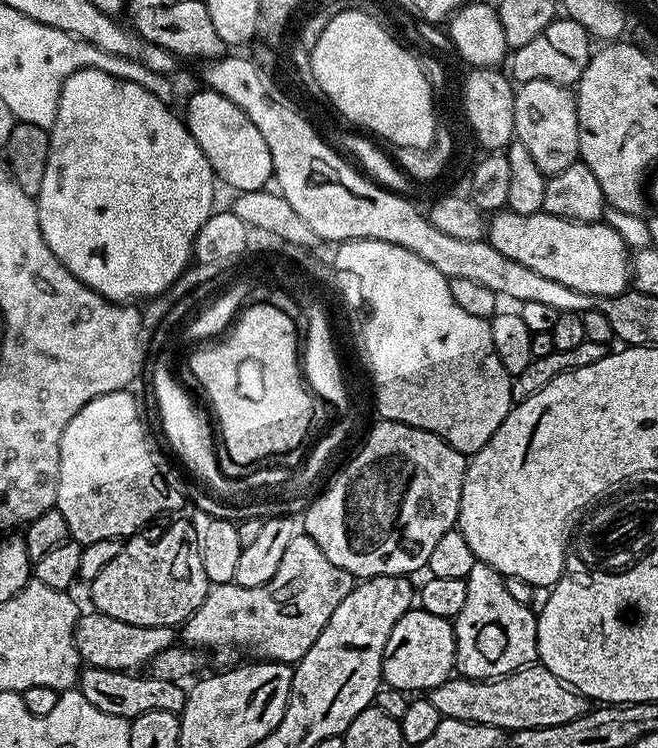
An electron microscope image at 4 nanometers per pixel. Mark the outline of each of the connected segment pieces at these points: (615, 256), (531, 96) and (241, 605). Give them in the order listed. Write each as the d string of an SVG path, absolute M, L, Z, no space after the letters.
M501 210L491 217L486 224L486 239L498 250L498 254L506 254L506 258L514 258L514 262L522 262L522 266L551 278L553 282L562 282L562 286L570 286L582 294L591 296L617 296L630 288L630 250L626 242L622 242L622 234L603 222L595 224L576 224L572 220L554 218L542 210L534 214L518 214Z
M535 80L519 85L515 89L514 126L515 139L530 150L530 158L538 162L538 170L546 174L566 170L566 166L577 163L578 146L578 110L576 97L571 87L545 80Z
M297 534L290 538L290 546L286 546L286 554L282 554L282 562L278 562L270 582L249 588L235 582L211 585L202 606L182 625L183 643L197 650L237 644L249 648L256 655L253 657L261 661L295 665L318 642L318 634L326 630L330 614L338 610L353 586L354 577L342 566L334 566L314 538Z

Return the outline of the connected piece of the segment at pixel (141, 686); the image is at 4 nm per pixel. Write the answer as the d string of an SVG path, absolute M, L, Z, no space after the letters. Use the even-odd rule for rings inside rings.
M85 667L78 677L78 690L102 710L102 714L114 714L131 722L138 714L150 714L150 710L166 710L177 714L186 706L188 693L183 683L154 678L151 674L129 674L118 670ZM144 675L144 676L140 676Z

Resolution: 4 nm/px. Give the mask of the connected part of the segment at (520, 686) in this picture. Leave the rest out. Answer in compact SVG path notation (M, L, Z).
M539 662L525 665L508 676L496 677L494 680L470 680L453 676L442 686L431 689L428 698L442 718L482 722L483 725L492 725L506 732L536 729L538 726L559 726L561 722L578 718L590 708L587 696L563 684Z

